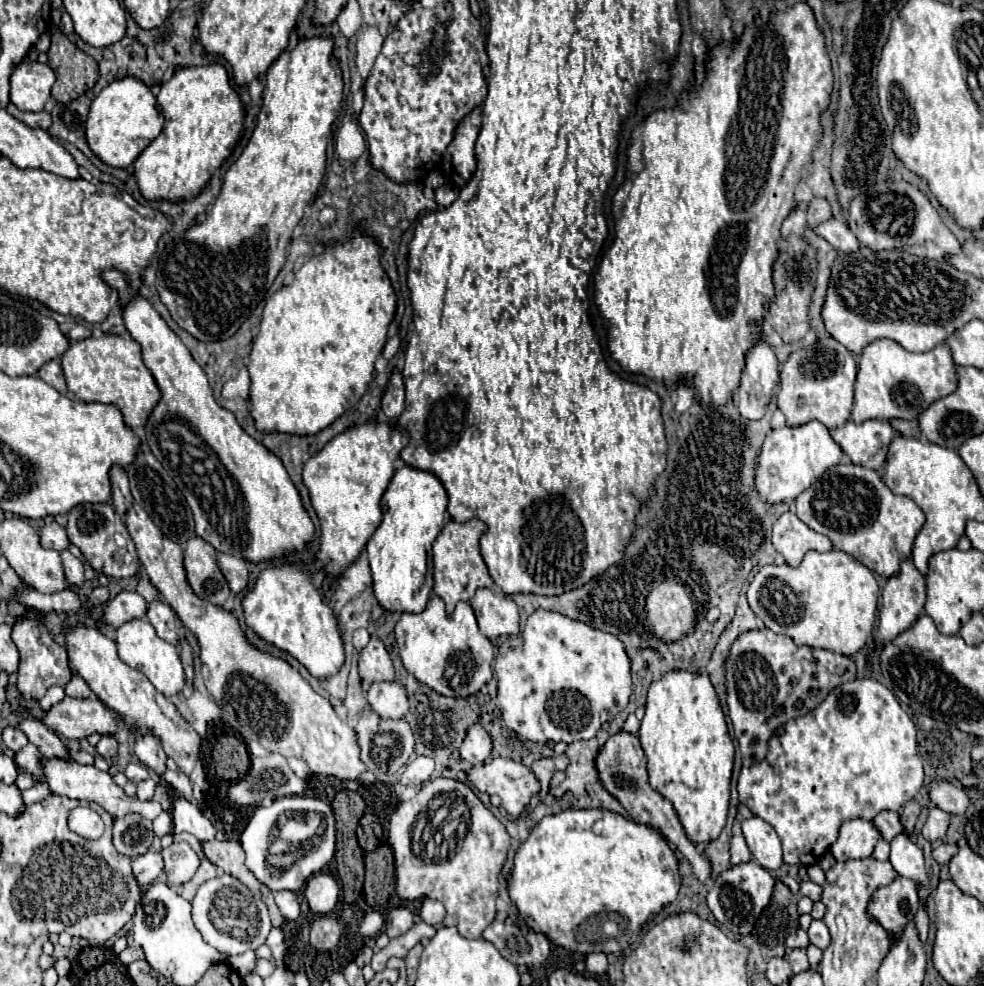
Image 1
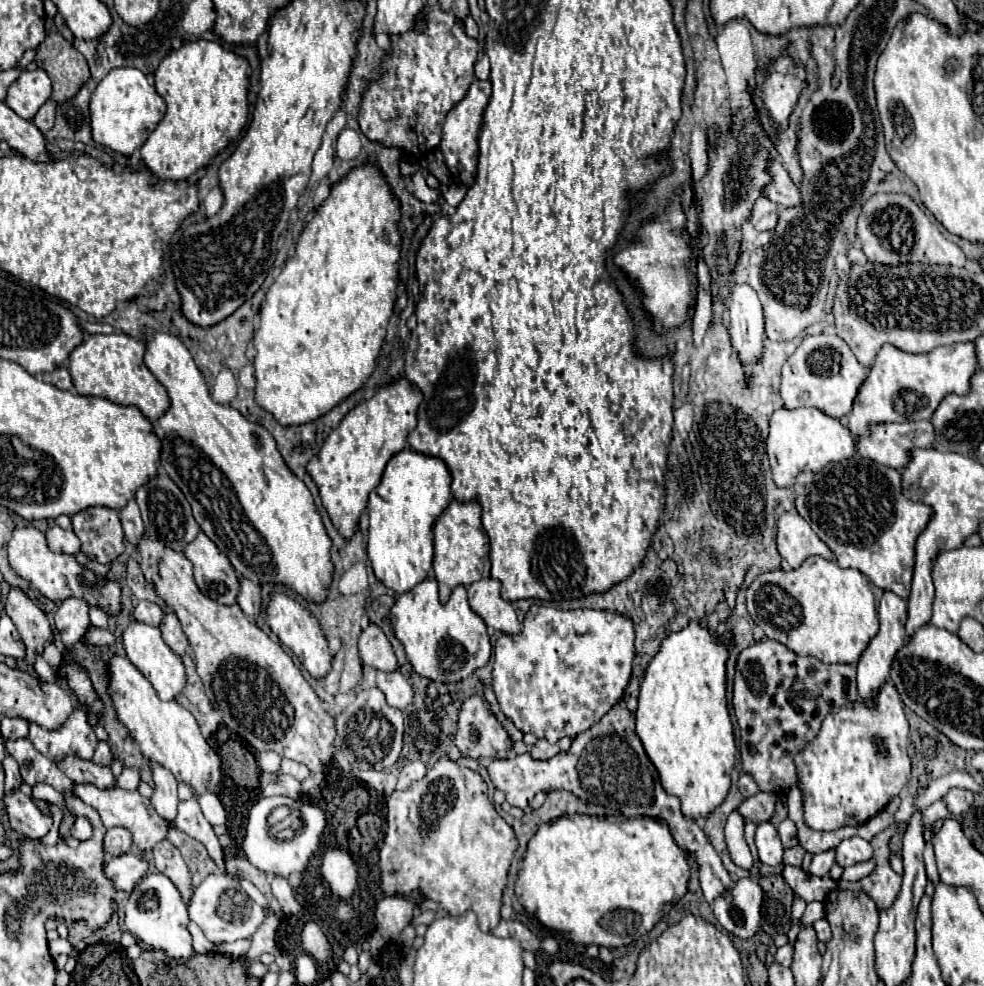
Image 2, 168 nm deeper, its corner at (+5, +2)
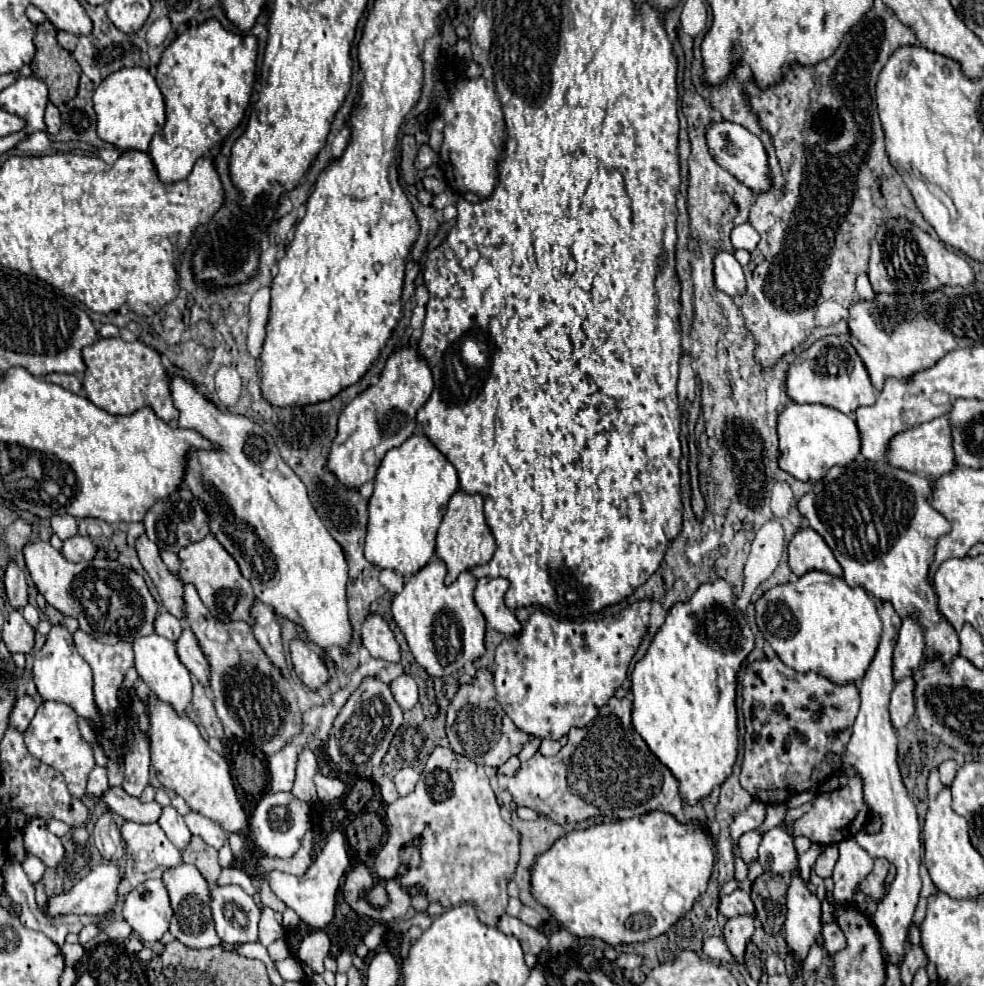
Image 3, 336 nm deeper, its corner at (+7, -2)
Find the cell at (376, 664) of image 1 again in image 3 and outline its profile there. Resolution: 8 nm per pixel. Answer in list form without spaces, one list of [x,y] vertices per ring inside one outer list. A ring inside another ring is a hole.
[[[377,614],[367,616],[361,628],[361,640],[373,658],[381,658],[385,662],[399,662],[401,658],[399,644],[381,616]]]

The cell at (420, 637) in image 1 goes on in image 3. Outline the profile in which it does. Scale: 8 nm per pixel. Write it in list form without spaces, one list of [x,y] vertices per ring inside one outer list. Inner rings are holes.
[[[439,560],[429,562],[423,570],[419,570],[417,574],[413,574],[407,582],[401,594],[395,596],[393,600],[393,620],[399,626],[399,630],[405,634],[407,644],[415,656],[415,662],[425,668],[425,672],[429,676],[437,676],[437,678],[445,678],[445,676],[453,676],[457,674],[465,662],[475,662],[477,658],[481,658],[485,654],[485,618],[481,614],[481,610],[477,608],[477,604],[473,602],[473,590],[475,590],[475,578],[469,572],[459,574],[459,578],[451,584],[445,586],[445,564]]]

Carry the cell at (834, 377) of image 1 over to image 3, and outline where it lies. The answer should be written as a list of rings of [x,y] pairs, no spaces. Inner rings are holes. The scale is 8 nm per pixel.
[[[825,336],[803,350],[787,368],[785,390],[787,396],[797,404],[817,402],[843,414],[853,414],[859,406],[869,406],[875,402],[875,390],[869,382],[867,370],[847,336]]]

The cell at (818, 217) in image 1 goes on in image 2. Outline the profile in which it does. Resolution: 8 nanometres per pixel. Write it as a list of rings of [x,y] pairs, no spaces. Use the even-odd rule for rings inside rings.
[[[771,154],[767,172],[771,174],[771,182],[763,188],[763,194],[769,200],[777,202],[781,208],[789,208],[789,206],[795,206],[795,204],[801,202],[797,186],[791,182],[787,170],[781,166],[781,162],[779,162],[779,158],[775,154]]]

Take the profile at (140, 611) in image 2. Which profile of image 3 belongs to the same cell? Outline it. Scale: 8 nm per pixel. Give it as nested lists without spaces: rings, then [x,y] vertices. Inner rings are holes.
[[[161,608],[161,612],[157,612],[155,632],[169,638],[169,640],[177,640],[181,634],[181,622],[171,612],[165,612],[165,608]]]

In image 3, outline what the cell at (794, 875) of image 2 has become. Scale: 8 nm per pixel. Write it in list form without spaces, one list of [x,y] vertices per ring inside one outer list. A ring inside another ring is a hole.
[[[813,844],[805,854],[801,854],[801,856],[799,856],[799,860],[797,860],[797,868],[789,874],[789,878],[791,878],[793,874],[799,874],[805,882],[809,882],[809,878],[811,878],[811,864],[817,860],[819,852],[821,852],[821,850],[819,850],[819,846],[815,846],[815,844]]]

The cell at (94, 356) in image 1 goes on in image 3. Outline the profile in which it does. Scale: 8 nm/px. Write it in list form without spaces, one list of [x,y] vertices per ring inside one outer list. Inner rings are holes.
[[[99,338],[93,346],[83,348],[81,354],[87,366],[83,390],[95,406],[107,410],[109,414],[133,414],[141,408],[153,408],[161,420],[177,420],[179,412],[171,402],[169,376],[153,348],[139,340],[125,342],[121,338]]]

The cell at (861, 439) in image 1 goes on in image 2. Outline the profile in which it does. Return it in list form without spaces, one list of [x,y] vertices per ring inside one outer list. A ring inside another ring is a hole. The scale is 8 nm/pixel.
[[[931,420],[879,424],[871,434],[857,438],[857,448],[863,458],[879,462],[889,468],[905,468],[915,448],[933,448],[935,430]]]

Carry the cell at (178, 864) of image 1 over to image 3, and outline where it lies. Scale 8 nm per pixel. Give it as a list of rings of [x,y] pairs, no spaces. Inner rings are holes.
[[[179,864],[175,868],[167,868],[163,872],[163,882],[167,886],[169,898],[171,898],[171,908],[175,914],[175,922],[171,922],[169,932],[187,944],[189,948],[211,948],[219,946],[221,940],[213,930],[213,920],[211,920],[211,908],[209,908],[209,884],[201,876],[201,872],[191,866],[191,864]]]

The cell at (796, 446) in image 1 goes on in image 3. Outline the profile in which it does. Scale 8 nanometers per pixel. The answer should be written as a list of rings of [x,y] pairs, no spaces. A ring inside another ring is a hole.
[[[791,402],[777,420],[779,434],[779,468],[801,482],[821,480],[833,466],[845,466],[859,454],[861,440],[853,418],[823,406],[823,404],[795,404]]]

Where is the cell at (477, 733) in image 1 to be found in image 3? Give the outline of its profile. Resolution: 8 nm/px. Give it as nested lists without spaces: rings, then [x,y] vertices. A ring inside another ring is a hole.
[[[477,670],[473,684],[463,684],[447,710],[447,740],[451,750],[463,754],[477,764],[485,764],[491,768],[499,768],[511,756],[519,754],[523,744],[529,740],[525,732],[521,732],[509,716],[501,710],[499,702],[495,700],[493,676],[489,670]]]

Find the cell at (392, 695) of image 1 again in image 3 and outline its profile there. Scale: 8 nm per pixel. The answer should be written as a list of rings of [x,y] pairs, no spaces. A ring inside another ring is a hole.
[[[401,674],[397,676],[391,684],[389,684],[389,690],[393,692],[393,698],[397,700],[397,704],[405,710],[405,708],[413,708],[417,704],[417,682],[407,676],[407,674]]]

